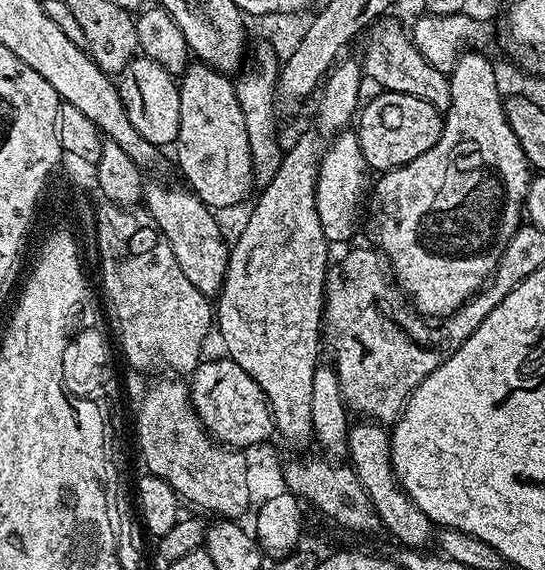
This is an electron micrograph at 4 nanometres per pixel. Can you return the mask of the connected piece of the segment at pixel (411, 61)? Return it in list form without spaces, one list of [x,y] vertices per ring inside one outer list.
[[[383,17],[369,28],[370,40],[366,43],[366,52],[360,55],[367,80],[379,83],[382,91],[408,93],[431,103],[438,111],[446,112],[450,107],[450,81],[447,72],[436,69],[424,61],[424,57],[410,40],[409,30],[401,27],[391,17]]]

